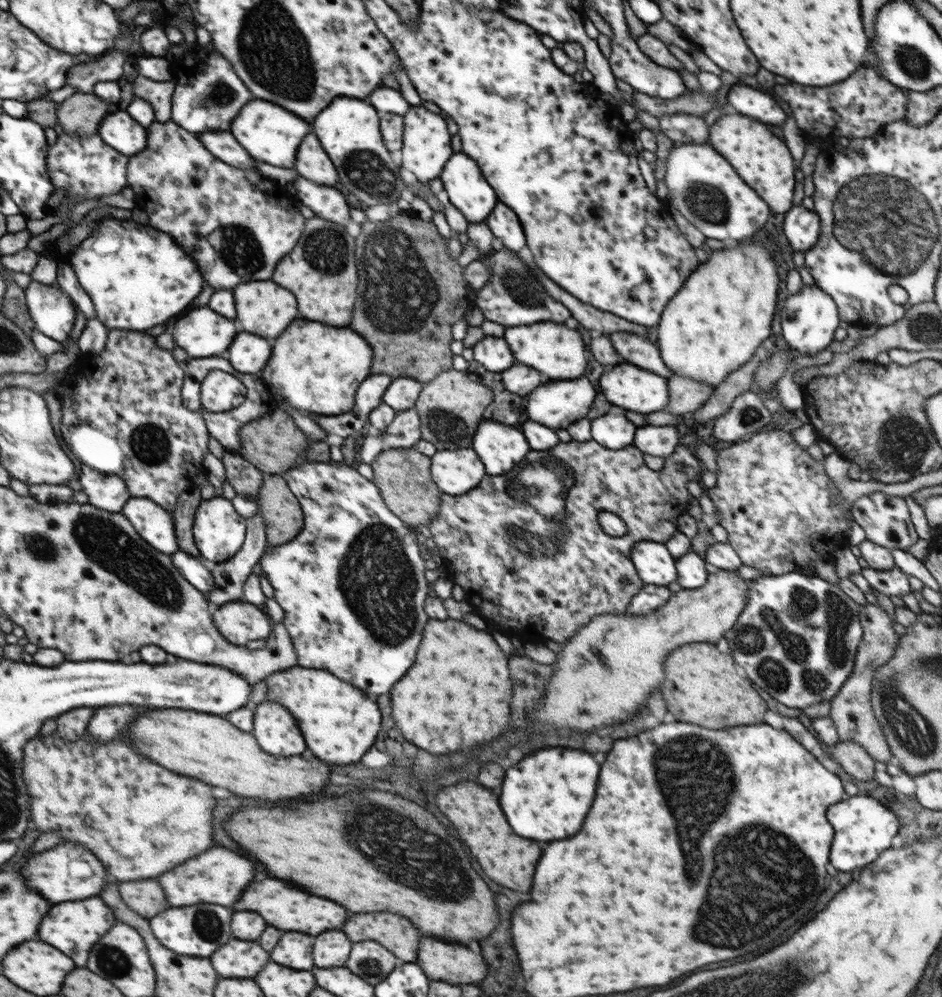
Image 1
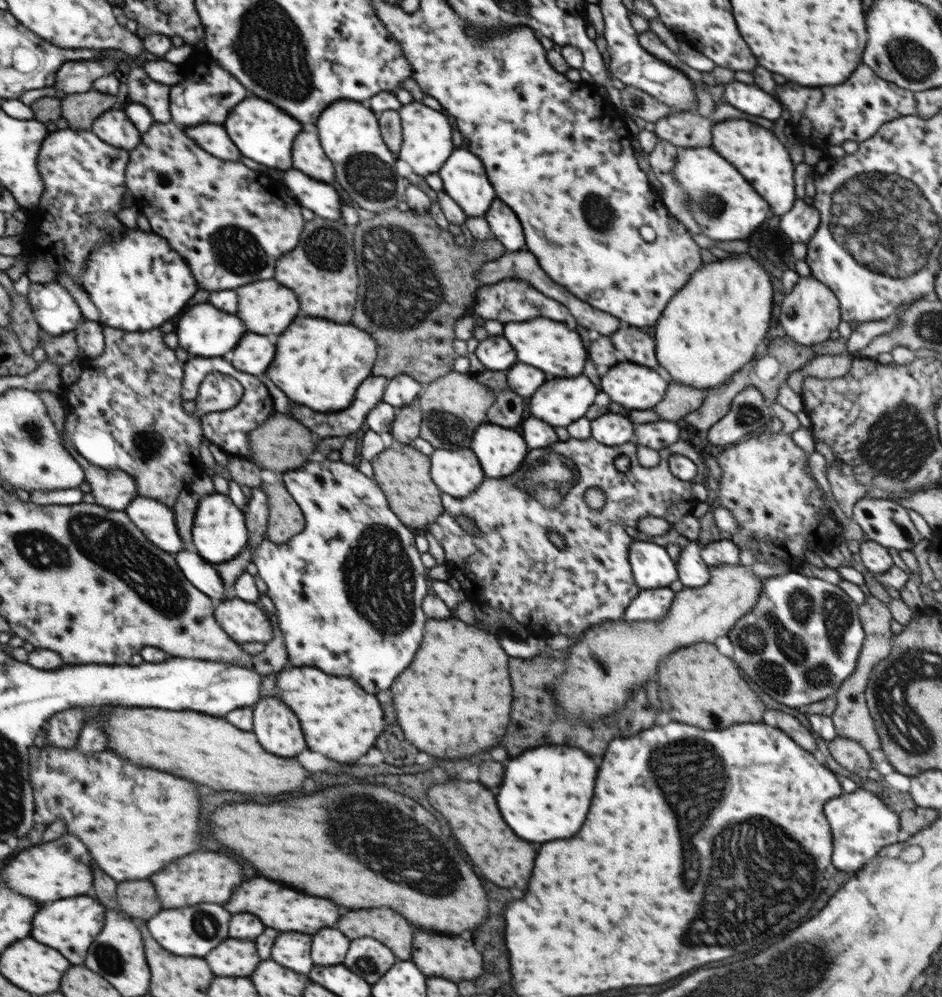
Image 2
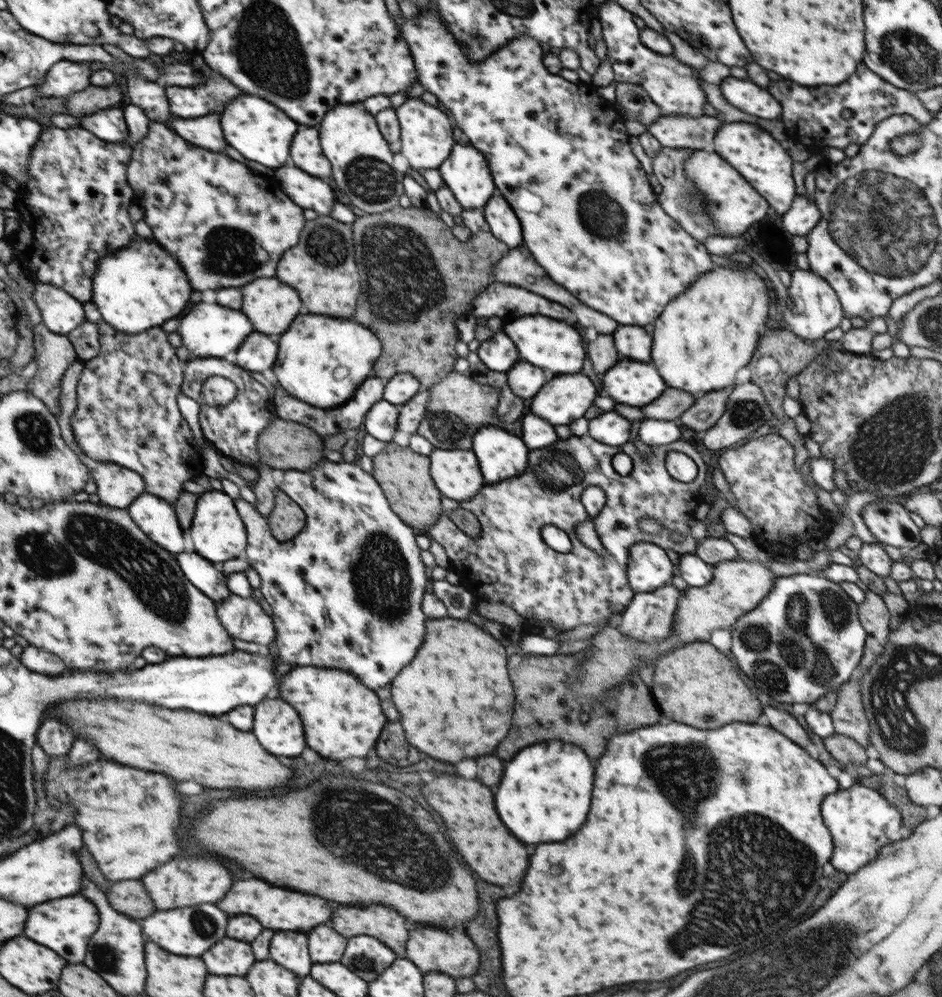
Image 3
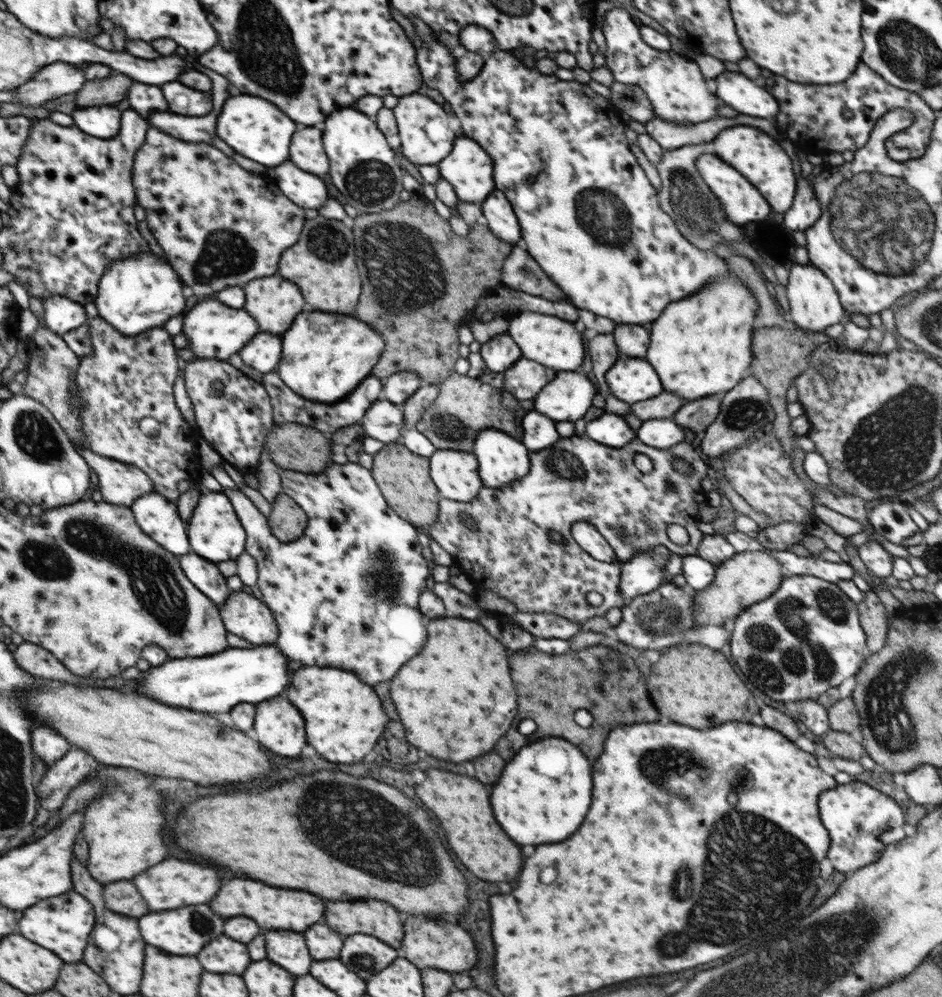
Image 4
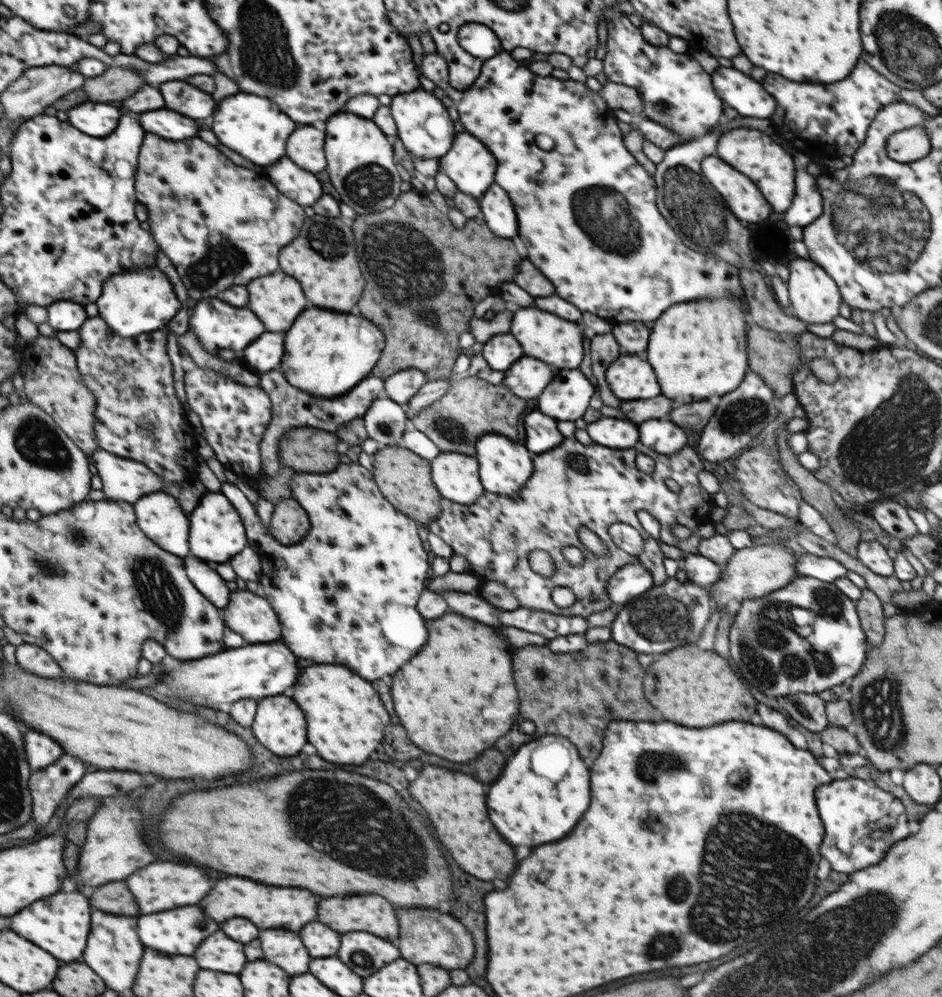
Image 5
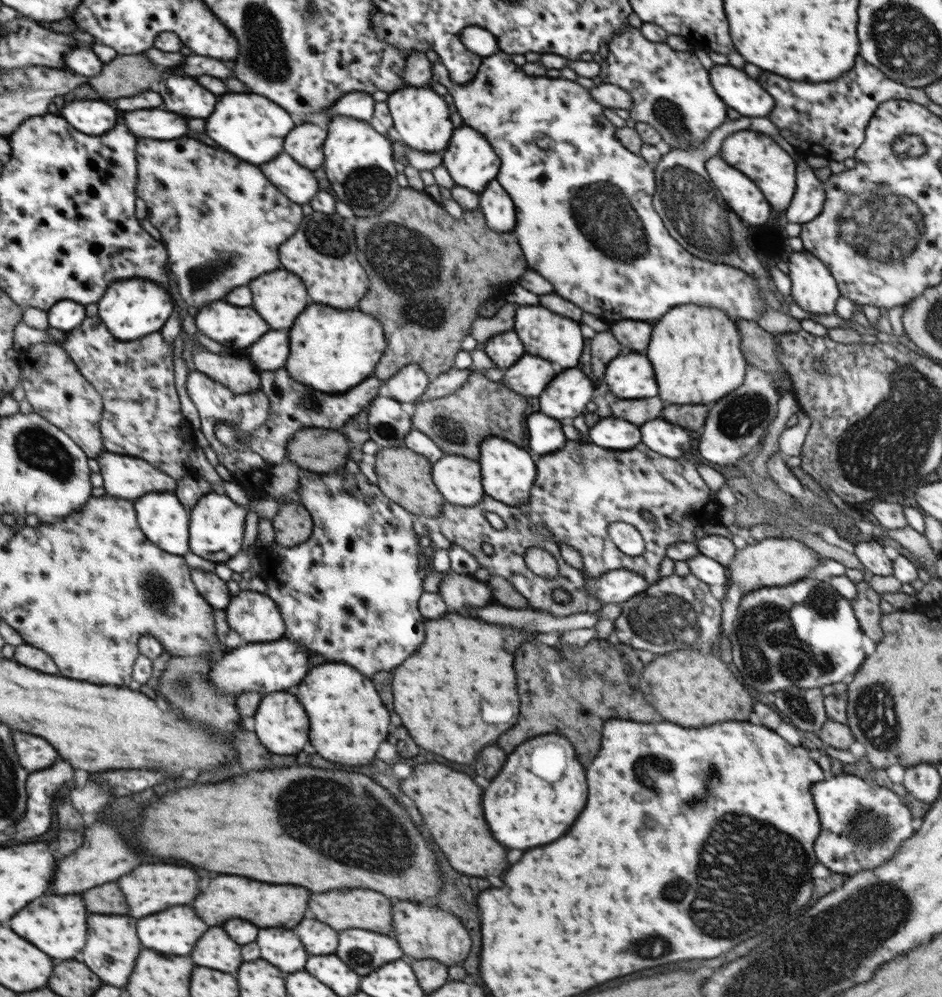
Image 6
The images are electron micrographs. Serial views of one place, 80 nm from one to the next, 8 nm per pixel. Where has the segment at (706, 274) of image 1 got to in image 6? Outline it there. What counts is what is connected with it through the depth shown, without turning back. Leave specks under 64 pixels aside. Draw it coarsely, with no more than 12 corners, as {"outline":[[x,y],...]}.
{"outline":[[683,304],[654,324],[660,398],[707,405],[748,365],[734,319]]}

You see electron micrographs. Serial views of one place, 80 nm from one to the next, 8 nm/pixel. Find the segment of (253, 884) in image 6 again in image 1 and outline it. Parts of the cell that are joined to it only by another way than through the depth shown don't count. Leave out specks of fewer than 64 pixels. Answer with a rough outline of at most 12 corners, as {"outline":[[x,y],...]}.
{"outline":[[266,878],[234,910],[278,930],[342,928],[348,910]]}

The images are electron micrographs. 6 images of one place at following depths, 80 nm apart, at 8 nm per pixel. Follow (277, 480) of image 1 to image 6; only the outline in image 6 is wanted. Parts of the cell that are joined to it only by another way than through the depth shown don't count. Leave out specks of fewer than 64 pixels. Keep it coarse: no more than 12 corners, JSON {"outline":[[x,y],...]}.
{"outline":[[298,501],[282,503],[271,522],[275,542],[293,547],[313,531]]}

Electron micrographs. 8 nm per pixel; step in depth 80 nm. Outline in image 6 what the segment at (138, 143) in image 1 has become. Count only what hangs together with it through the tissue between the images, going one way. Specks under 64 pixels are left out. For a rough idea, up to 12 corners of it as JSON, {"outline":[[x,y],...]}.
{"outline":[[100,99],[59,106],[74,128],[98,136],[112,130],[116,110]]}

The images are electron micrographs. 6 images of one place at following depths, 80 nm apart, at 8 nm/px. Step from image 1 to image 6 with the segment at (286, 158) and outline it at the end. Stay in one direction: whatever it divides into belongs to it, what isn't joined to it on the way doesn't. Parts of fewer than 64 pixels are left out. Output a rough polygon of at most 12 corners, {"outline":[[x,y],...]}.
{"outline":[[224,94],[206,134],[228,152],[270,162],[294,128],[258,94]]}

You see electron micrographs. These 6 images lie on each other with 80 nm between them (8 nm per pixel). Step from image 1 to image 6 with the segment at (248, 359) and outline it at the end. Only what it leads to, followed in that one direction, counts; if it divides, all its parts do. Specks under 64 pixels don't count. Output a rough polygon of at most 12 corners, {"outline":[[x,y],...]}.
{"outline":[[266,332],[248,358],[260,372],[284,368],[288,334]]}

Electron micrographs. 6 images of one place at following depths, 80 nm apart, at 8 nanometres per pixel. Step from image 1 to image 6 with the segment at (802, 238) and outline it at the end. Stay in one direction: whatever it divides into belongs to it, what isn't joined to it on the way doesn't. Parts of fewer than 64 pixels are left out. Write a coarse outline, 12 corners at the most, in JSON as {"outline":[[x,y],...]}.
{"outline":[[807,162],[798,163],[796,194],[786,210],[794,224],[822,212],[825,189]]}

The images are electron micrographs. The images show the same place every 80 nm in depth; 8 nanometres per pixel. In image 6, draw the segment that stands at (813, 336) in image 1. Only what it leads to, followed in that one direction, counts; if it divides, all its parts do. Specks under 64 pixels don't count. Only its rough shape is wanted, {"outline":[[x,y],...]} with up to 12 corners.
{"outline":[[794,251],[789,270],[794,302],[834,316],[841,295],[826,265]]}

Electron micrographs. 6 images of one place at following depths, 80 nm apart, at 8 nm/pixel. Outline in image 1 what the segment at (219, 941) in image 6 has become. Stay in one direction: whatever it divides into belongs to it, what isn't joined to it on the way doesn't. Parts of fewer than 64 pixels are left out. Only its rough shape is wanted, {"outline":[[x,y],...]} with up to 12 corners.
{"outline":[[230,940],[210,960],[224,978],[254,978],[270,954]]}

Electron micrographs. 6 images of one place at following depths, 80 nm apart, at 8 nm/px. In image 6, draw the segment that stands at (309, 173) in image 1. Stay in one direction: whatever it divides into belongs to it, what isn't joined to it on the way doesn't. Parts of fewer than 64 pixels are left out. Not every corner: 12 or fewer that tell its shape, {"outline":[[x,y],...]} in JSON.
{"outline":[[296,126],[284,150],[304,168],[324,164],[326,130]]}

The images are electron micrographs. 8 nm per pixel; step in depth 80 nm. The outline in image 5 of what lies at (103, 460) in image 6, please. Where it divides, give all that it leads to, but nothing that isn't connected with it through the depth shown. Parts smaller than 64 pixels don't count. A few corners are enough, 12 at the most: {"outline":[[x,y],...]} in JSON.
{"outline":[[100,448],[90,453],[105,498],[133,505],[162,491],[145,464]]}

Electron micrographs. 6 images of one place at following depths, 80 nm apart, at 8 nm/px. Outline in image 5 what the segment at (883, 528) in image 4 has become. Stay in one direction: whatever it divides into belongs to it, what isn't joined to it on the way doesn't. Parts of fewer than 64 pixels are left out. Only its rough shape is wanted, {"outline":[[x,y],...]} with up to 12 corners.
{"outline":[[878,502],[872,514],[884,532],[899,538],[919,533],[907,508]]}

